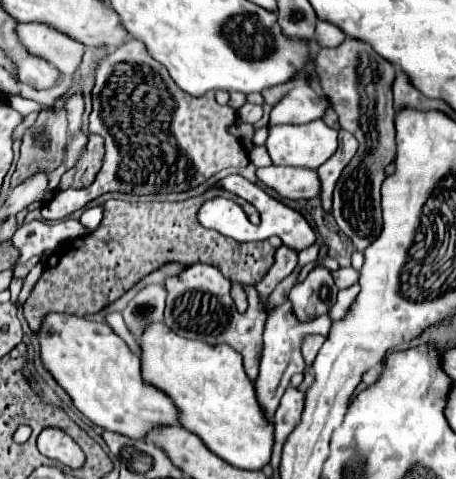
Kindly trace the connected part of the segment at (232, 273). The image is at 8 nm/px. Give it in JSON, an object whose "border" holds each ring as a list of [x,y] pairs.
{"border":[[[194,197],[180,203],[128,203],[108,200],[100,227],[92,233],[62,243],[48,259],[42,277],[38,279],[32,295],[22,305],[24,319],[36,333],[46,313],[72,313],[94,315],[106,303],[116,301],[144,275],[154,271],[166,261],[180,261],[182,265],[210,263],[232,281],[232,299],[236,309],[246,311],[244,285],[256,285],[272,267],[274,253],[282,245],[278,237],[256,243],[236,243],[222,237],[218,231],[206,229],[198,223],[196,213],[206,197]]]}

